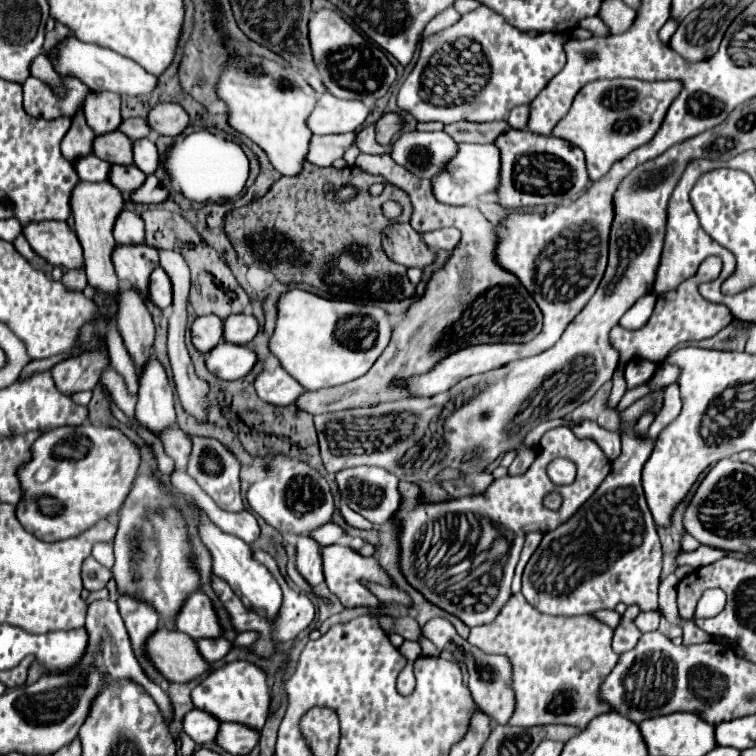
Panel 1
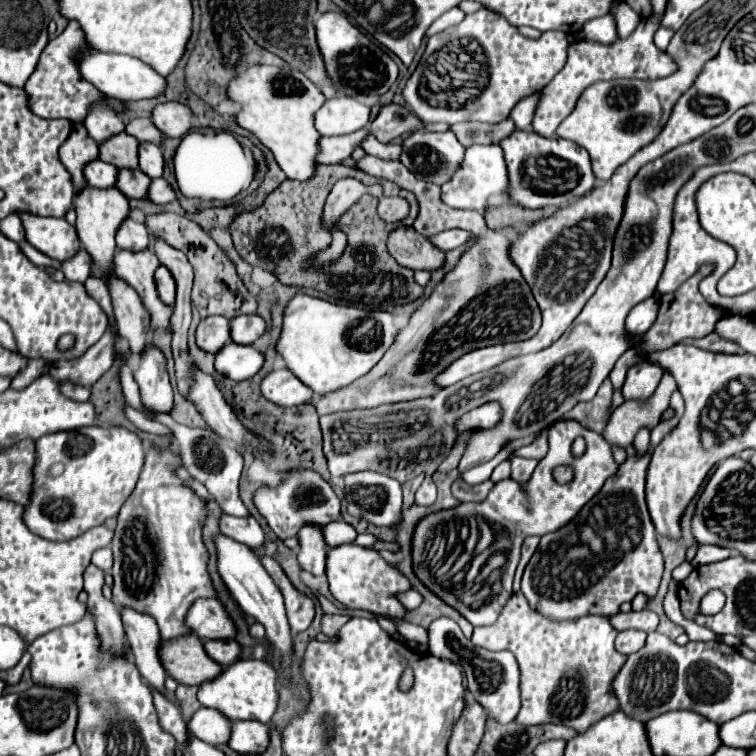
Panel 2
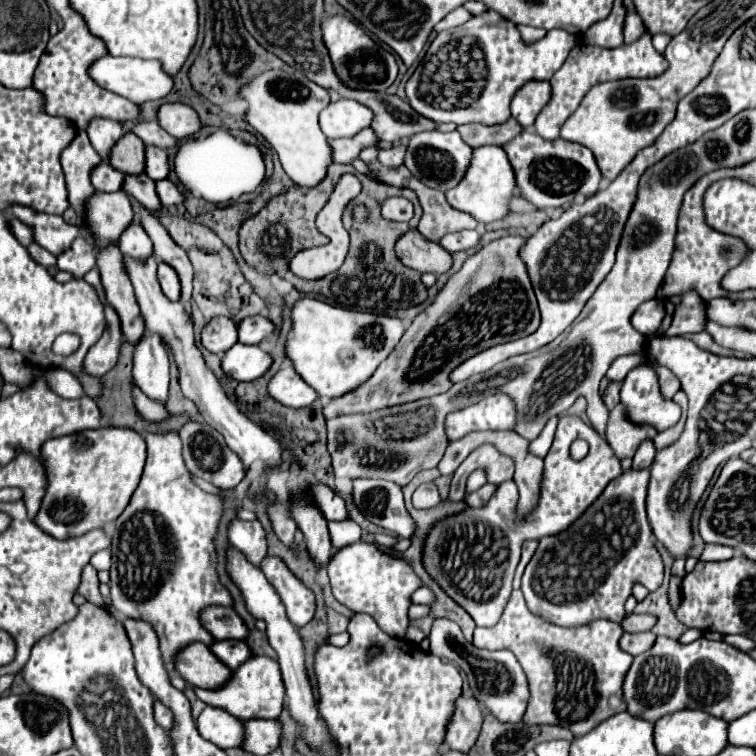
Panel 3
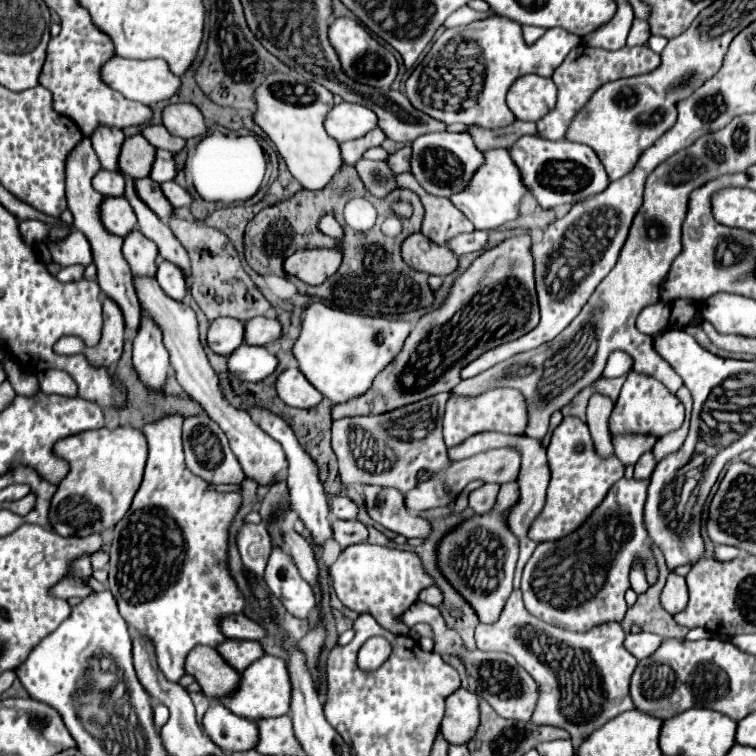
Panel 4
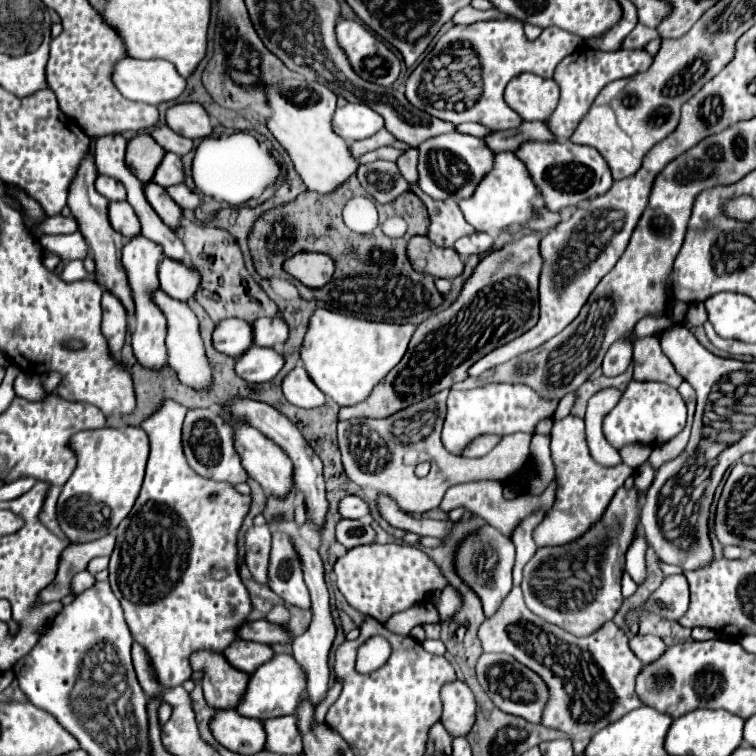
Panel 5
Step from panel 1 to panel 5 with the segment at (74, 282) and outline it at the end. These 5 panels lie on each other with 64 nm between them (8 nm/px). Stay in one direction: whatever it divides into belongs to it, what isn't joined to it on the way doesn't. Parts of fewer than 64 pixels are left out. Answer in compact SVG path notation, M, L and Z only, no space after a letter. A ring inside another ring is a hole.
M80 232L74 234L52 234L40 236L38 240L44 250L58 254L64 262L68 260L84 260L88 254L88 244Z

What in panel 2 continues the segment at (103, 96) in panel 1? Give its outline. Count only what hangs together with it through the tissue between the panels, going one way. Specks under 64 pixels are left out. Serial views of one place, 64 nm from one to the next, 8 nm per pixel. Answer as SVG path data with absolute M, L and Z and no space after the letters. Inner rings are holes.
M100 106L100 108L92 108L92 112L88 112L84 126L88 130L88 134L92 136L92 140L96 140L96 144L102 144L104 140L124 132L124 122L118 114L110 112L110 108Z

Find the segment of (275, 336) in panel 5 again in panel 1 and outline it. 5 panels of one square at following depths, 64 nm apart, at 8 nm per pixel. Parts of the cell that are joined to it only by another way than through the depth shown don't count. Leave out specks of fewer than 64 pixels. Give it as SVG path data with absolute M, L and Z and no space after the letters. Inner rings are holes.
M232 314L224 320L224 340L232 344L250 344L260 324L252 314Z

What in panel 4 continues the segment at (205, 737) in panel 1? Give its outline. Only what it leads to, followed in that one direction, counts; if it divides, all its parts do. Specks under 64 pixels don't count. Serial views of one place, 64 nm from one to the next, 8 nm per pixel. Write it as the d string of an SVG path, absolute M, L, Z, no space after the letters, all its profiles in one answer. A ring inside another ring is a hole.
M212 702L204 720L204 732L218 744L224 752L246 752L256 748L256 740L260 740L256 732L254 720L244 720L242 716L234 716L220 702Z

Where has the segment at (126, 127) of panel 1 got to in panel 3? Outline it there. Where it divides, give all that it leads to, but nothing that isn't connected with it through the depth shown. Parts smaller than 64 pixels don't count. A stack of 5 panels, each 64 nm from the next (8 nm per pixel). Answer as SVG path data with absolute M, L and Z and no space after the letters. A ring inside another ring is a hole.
M138 122L132 132L136 136L140 136L144 140L144 144L152 144L152 146L158 146L158 148L174 148L178 146L178 140L174 136L170 136L168 132L164 132L164 128L160 128L158 122Z

